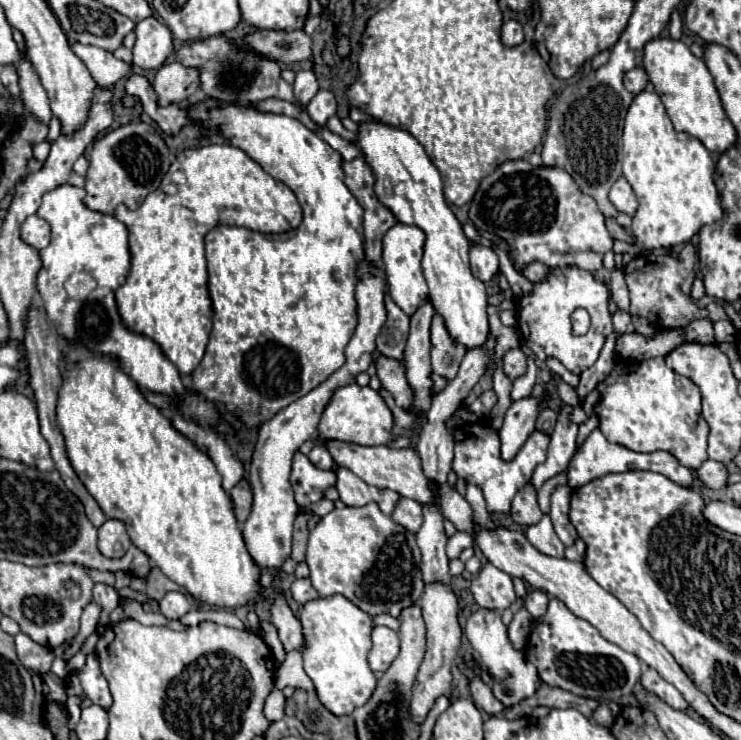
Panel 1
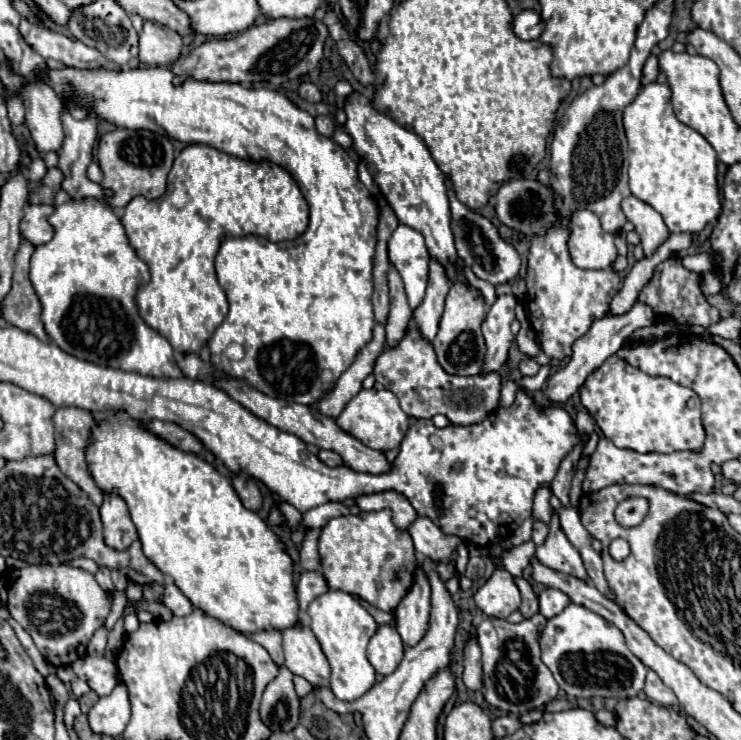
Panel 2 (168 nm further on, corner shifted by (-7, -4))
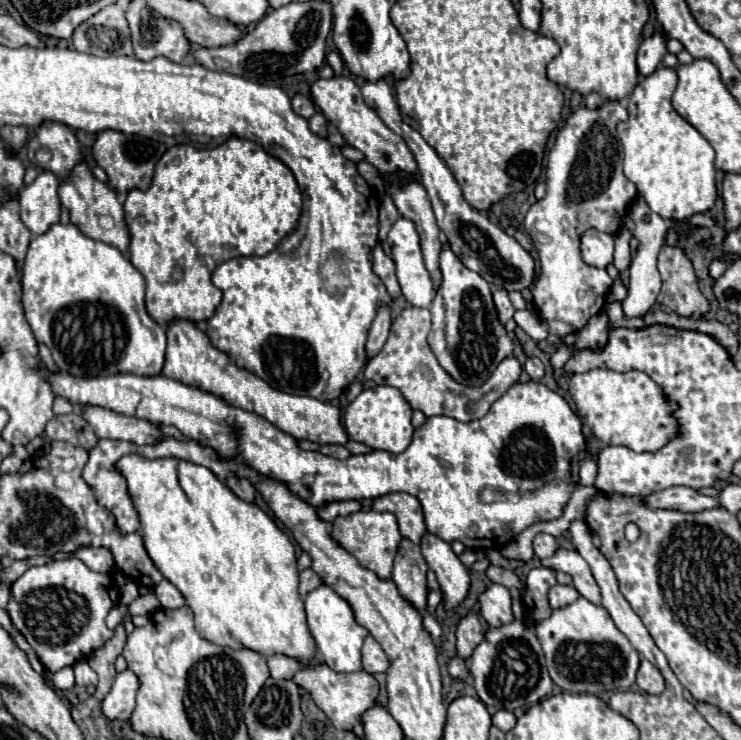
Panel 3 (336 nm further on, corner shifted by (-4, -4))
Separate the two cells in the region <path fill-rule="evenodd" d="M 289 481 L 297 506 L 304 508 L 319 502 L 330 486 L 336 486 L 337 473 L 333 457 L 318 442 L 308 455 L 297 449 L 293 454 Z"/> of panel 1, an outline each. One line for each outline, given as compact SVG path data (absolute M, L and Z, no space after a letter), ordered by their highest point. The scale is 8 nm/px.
M318 442L315 443L313 449L309 451L308 457L309 460L311 460L311 463L314 466L317 466L317 468L321 468L321 470L330 470L335 468L333 457L331 457L329 451L327 451L324 446Z
M295 451L292 458L289 481L293 488L297 506L304 508L322 500L330 486L336 486L337 473L334 469L321 470L311 463L308 455Z

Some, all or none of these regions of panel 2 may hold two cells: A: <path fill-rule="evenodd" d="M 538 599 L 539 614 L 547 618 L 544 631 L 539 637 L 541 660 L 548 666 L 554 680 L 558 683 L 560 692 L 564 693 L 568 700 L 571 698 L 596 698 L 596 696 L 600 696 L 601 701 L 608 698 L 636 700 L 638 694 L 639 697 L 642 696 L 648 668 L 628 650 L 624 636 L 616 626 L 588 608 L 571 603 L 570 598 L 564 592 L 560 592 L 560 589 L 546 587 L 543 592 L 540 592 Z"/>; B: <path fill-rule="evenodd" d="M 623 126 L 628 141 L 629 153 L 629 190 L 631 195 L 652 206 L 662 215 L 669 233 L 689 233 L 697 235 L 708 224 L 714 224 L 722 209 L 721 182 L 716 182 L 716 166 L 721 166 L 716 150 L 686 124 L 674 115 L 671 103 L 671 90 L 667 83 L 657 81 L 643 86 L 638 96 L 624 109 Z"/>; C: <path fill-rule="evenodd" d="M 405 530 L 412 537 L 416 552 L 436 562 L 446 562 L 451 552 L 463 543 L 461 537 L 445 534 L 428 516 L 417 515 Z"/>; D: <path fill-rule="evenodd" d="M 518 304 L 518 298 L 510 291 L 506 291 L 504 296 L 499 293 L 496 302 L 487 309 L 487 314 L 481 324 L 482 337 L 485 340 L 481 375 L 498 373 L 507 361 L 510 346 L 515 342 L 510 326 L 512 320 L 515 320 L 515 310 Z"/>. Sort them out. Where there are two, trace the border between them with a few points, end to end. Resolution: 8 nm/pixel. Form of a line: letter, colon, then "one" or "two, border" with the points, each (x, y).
A: two, border (570, 603), (562, 611), (547, 619)
B: one
C: one
D: one

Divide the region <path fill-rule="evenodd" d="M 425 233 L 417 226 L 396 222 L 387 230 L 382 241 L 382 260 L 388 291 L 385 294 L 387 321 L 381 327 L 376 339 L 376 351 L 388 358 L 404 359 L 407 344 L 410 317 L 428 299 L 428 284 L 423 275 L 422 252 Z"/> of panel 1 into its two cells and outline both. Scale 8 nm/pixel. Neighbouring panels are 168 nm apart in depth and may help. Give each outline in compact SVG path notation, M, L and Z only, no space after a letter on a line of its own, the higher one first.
M396 222L383 236L382 260L388 284L387 293L391 295L393 302L409 317L418 308L421 308L421 305L425 305L425 301L428 299L428 284L422 268L424 243L425 233L417 226L410 226L410 224L401 222Z
M387 292L384 301L387 311L387 321L383 324L377 336L376 351L385 357L401 360L404 359L410 317L393 302L391 295Z

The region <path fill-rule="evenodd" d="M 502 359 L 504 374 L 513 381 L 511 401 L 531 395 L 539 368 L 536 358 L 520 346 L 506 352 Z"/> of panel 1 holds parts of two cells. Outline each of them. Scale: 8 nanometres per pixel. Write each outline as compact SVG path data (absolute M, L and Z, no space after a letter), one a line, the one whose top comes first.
M523 346L512 348L503 356L503 372L509 380L516 380L525 374L528 368L527 352Z
M528 353L526 359L528 362L527 371L523 376L516 378L516 380L512 382L513 390L511 392L511 401L521 400L521 398L531 395L531 392L534 389L533 387L536 381L539 364L533 355Z

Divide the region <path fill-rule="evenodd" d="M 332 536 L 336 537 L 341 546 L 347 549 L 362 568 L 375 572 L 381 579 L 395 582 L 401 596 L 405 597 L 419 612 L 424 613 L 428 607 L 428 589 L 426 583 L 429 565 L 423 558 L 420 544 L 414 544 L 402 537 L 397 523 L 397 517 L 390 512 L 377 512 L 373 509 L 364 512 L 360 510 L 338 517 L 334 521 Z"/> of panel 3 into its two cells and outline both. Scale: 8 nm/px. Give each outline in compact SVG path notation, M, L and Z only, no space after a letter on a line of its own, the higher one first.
M373 509L364 512L360 510L348 514L347 517L338 517L334 521L332 536L336 537L341 546L347 549L362 568L375 572L381 579L390 579L394 559L401 543L397 517L390 512L377 512Z
M402 537L394 559L390 580L395 582L401 596L405 597L419 612L428 607L428 589L426 583L429 565L423 558L420 544L414 544Z

